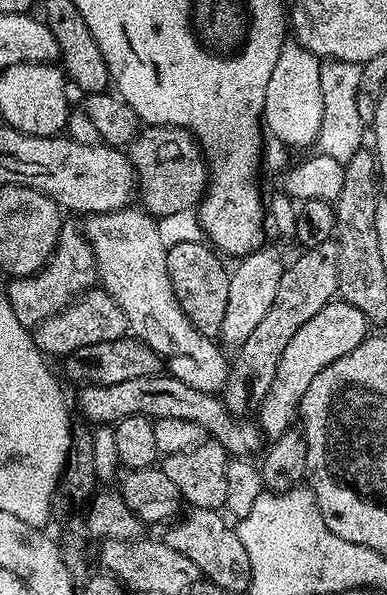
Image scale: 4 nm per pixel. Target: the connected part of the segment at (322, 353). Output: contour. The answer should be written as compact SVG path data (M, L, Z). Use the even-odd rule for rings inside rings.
M336 298L330 304L326 304L297 334L293 334L293 339L289 341L289 346L285 346L285 354L281 354L281 362L277 365L277 378L273 378L273 386L269 386L269 394L261 402L257 413L257 423L264 437L268 441L273 441L281 434L292 431L296 423L299 403L309 390L309 382L325 370L337 358L349 354L369 335L368 318L355 305L349 305L343 299Z

